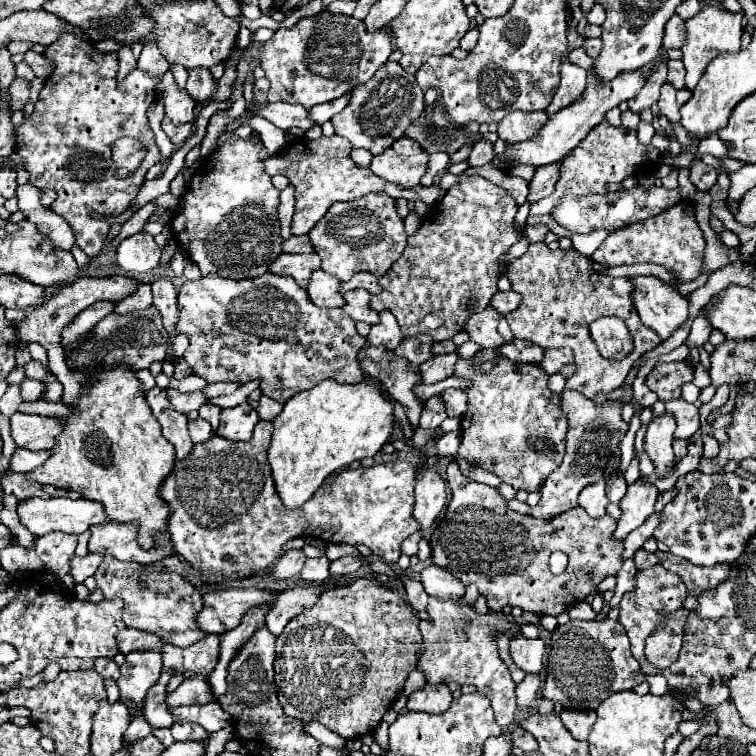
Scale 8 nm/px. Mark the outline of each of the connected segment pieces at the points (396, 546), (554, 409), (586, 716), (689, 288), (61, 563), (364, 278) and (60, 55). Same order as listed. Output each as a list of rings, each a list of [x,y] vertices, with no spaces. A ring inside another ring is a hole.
[[[260,420],[250,442],[230,442],[214,436],[204,444],[194,444],[190,456],[186,460],[176,460],[172,474],[162,484],[160,496],[172,508],[172,518],[168,520],[172,544],[186,562],[200,570],[202,582],[224,584],[234,578],[252,576],[260,570],[270,570],[280,558],[282,546],[298,536],[322,538],[332,544],[364,544],[386,564],[396,564],[402,540],[420,530],[420,524],[412,518],[414,466],[410,462],[388,462],[370,468],[342,470],[330,484],[320,486],[320,490],[316,490],[316,494],[300,508],[288,510],[280,502],[270,476],[270,464],[266,458],[270,436],[272,422]]]
[[[484,348],[472,358],[494,358],[494,366],[482,372],[468,370],[468,358],[458,358],[456,362],[454,376],[472,382],[472,386],[464,390],[468,394],[468,410],[460,418],[462,444],[458,456],[476,462],[516,490],[540,490],[564,456],[568,420],[560,410],[560,394],[548,388],[550,376],[540,370],[540,364],[512,362],[504,358],[498,348]]]
[[[562,710],[560,718],[576,740],[586,740],[596,722],[596,712],[594,710]]]
[[[704,273],[701,274],[700,276],[698,276],[698,278],[696,278],[695,280],[693,280],[692,282],[688,282],[688,283],[679,283],[677,286],[677,290],[678,292],[684,296],[685,298],[687,298],[687,296],[689,294],[691,294],[692,292],[694,292],[695,290],[697,290],[698,288],[704,286],[704,284],[707,282],[709,276],[712,273]]]
[[[50,532],[36,538],[36,554],[44,562],[44,566],[58,578],[68,574],[74,548],[76,548],[76,534],[72,536],[64,532]]]
[[[356,272],[348,282],[342,284],[342,290],[348,292],[348,290],[356,290],[356,288],[364,288],[368,290],[370,294],[380,294],[380,278],[372,276],[372,274],[366,274],[366,272]]]
[[[64,32],[58,36],[56,42],[46,46],[44,56],[56,64],[54,72],[48,76],[38,102],[34,104],[34,112],[24,118],[20,126],[14,128],[16,146],[14,152],[20,154],[24,160],[24,170],[30,174],[30,184],[42,190],[54,190],[58,198],[52,202],[52,210],[60,214],[74,230],[76,244],[84,248],[86,256],[94,258],[106,240],[106,234],[110,230],[110,222],[98,220],[92,214],[102,216],[120,216],[132,202],[132,198],[138,194],[140,184],[144,182],[144,176],[150,166],[154,166],[160,160],[160,148],[156,146],[154,132],[148,124],[146,110],[156,100],[156,84],[160,84],[162,76],[154,76],[150,72],[142,72],[140,68],[134,68],[128,72],[128,76],[118,76],[118,54],[116,52],[102,52],[94,48],[94,44],[78,34]],[[118,138],[134,138],[140,140],[146,148],[146,156],[142,164],[130,172],[126,178],[120,178],[116,174],[118,166],[112,160],[112,144]]]

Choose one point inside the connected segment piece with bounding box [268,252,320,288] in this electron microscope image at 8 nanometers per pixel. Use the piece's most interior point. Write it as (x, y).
(300, 266)

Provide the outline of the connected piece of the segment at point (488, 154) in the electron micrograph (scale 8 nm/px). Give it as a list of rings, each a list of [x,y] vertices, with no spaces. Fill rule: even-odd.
[[[480,140],[480,142],[474,144],[474,148],[472,148],[470,156],[466,158],[466,162],[468,162],[470,166],[484,166],[484,164],[488,164],[488,162],[492,160],[492,154],[494,154],[492,142]]]

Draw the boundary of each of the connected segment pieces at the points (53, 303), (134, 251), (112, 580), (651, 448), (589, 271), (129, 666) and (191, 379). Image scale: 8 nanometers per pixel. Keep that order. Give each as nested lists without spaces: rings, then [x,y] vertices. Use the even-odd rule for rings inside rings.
[[[108,276],[108,278],[78,278],[76,282],[72,282],[72,284],[66,284],[66,286],[60,286],[60,290],[58,290],[58,294],[54,294],[48,302],[44,302],[44,304],[40,304],[40,306],[36,306],[24,320],[22,320],[22,324],[18,326],[18,338],[22,340],[22,342],[38,342],[38,344],[42,344],[46,350],[48,350],[48,368],[50,368],[50,372],[62,382],[62,386],[64,386],[64,396],[62,396],[62,400],[64,402],[76,402],[78,400],[78,392],[80,392],[80,382],[78,382],[78,378],[72,378],[72,374],[70,374],[70,370],[66,368],[66,364],[64,364],[64,348],[60,346],[60,330],[80,312],[80,310],[84,310],[84,308],[88,308],[90,304],[94,304],[94,302],[98,302],[98,300],[110,300],[110,302],[120,302],[120,300],[124,300],[126,296],[130,296],[130,294],[134,294],[136,292],[136,288],[140,286],[140,282],[138,280],[134,280],[134,278],[128,278],[128,276]]]
[[[144,232],[124,238],[116,254],[118,254],[118,264],[126,272],[134,272],[134,274],[146,274],[154,270],[160,262],[160,248],[156,246],[154,238]]]
[[[104,556],[100,568],[94,574],[98,588],[104,592],[106,600],[112,600],[116,596],[124,600],[124,614],[122,614],[124,624],[128,628],[138,628],[138,630],[154,632],[154,634],[158,634],[160,630],[158,636],[164,642],[170,642],[176,646],[190,646],[198,642],[204,636],[204,632],[198,630],[196,626],[196,614],[202,608],[200,592],[186,578],[168,576],[168,574],[160,574],[160,582],[156,580],[156,576],[150,576],[150,580],[146,580],[146,588],[142,590],[136,576],[138,570],[142,570],[140,564],[120,562],[112,556]]]
[[[664,412],[648,424],[646,430],[646,454],[656,464],[656,472],[664,476],[674,466],[674,450],[672,450],[672,438],[676,430],[676,418],[672,414]]]
[[[530,244],[526,254],[510,262],[506,270],[506,276],[512,282],[512,290],[522,296],[520,306],[512,314],[506,314],[514,338],[526,338],[542,346],[544,350],[564,346],[574,350],[576,374],[572,374],[566,380],[566,388],[578,390],[586,398],[594,398],[600,392],[612,392],[620,388],[632,364],[644,352],[650,352],[662,342],[652,330],[648,330],[640,322],[640,316],[636,314],[632,302],[632,280],[600,274],[592,266],[592,258],[578,252],[576,248],[550,250],[546,244]],[[600,316],[618,316],[626,322],[634,340],[634,348],[632,354],[628,354],[628,358],[608,360],[600,354],[600,350],[596,350],[588,324]]]
[[[140,650],[132,652],[126,656],[126,662],[120,666],[120,678],[118,678],[118,688],[120,688],[120,700],[124,704],[134,704],[132,716],[142,716],[144,714],[144,696],[148,690],[158,682],[162,674],[162,656],[158,650]]]
[[[190,374],[190,376],[184,376],[180,380],[170,380],[170,384],[168,384],[166,390],[172,388],[180,390],[180,392],[194,392],[194,390],[202,390],[204,386],[206,386],[206,382],[202,378]]]

